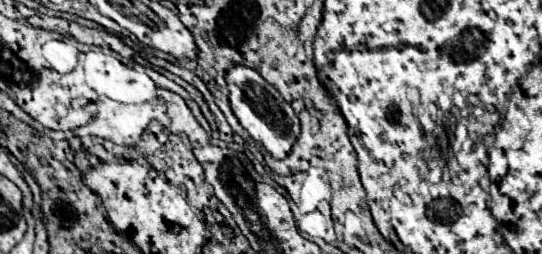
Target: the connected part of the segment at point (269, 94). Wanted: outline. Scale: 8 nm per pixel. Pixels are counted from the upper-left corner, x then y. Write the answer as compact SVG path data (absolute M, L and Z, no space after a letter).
M237 65L231 71L227 71L227 85L231 109L237 115L239 123L271 157L285 159L301 135L301 125L291 105L281 97L281 93L273 85L269 85L255 69L249 67Z

